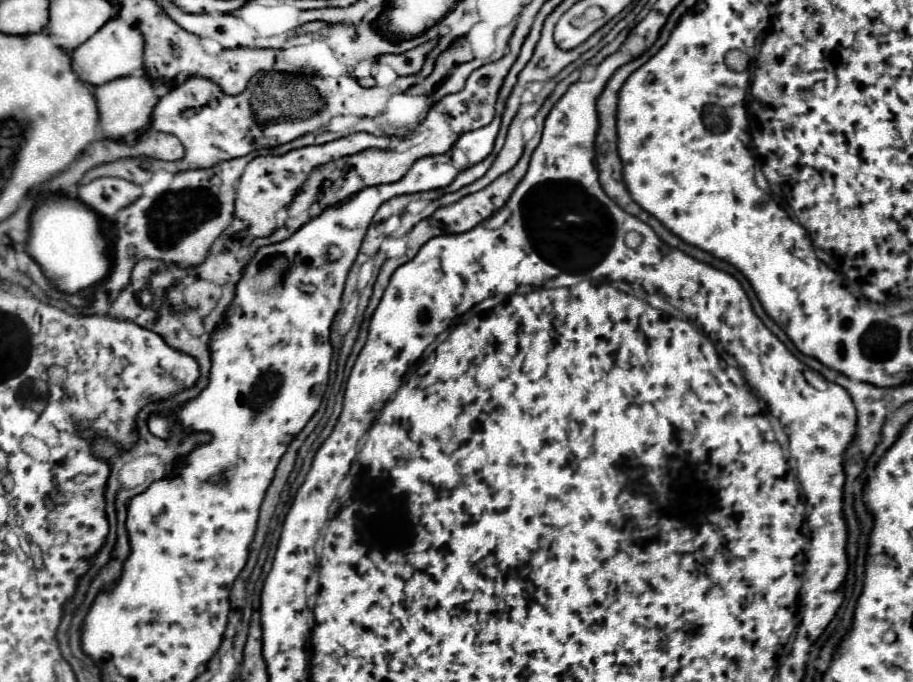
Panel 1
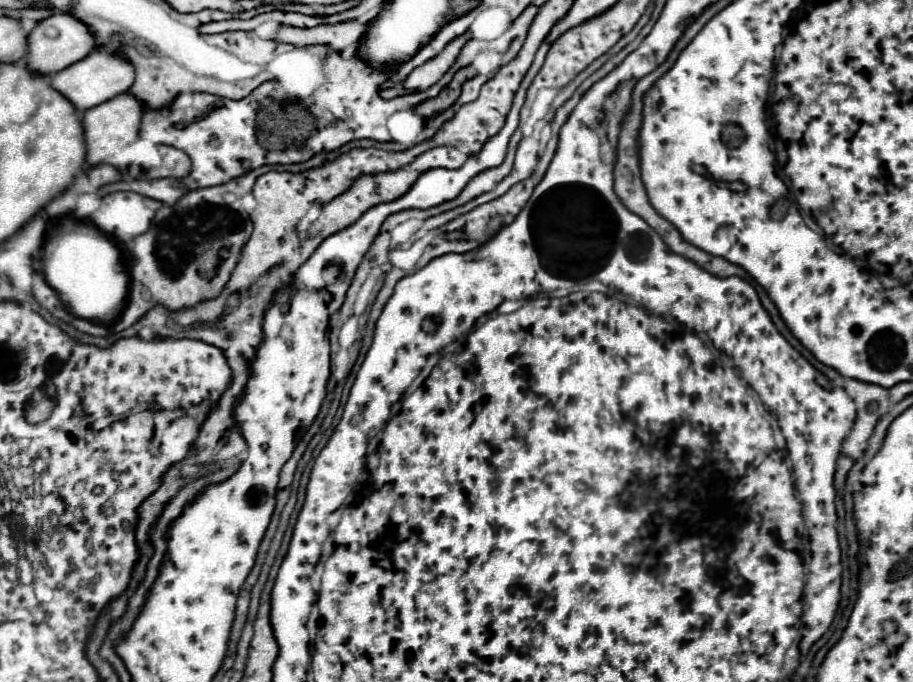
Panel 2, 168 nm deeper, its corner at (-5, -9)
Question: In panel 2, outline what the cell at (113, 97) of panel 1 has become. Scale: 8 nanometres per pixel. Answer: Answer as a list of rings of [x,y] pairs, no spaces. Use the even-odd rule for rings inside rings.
[[[128,92],[114,96],[110,102],[102,102],[102,106],[94,106],[94,108],[86,110],[84,112],[84,118],[82,118],[86,146],[88,146],[86,160],[90,164],[104,162],[114,152],[118,152],[120,148],[124,148],[130,142],[134,142],[138,138],[138,132],[140,132],[142,114],[144,114],[142,102],[138,98],[134,98],[132,94],[128,94]]]

